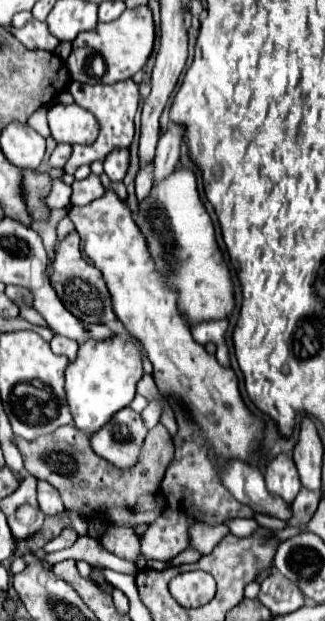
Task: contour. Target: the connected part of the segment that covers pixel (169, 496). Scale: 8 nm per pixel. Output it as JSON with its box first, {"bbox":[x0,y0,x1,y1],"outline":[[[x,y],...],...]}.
{"bbox":[68,190,264,568],"outline":[[[106,190],[104,196],[96,198],[88,206],[74,206],[68,216],[80,234],[82,250],[88,262],[102,272],[108,284],[114,314],[144,346],[144,352],[154,366],[156,386],[162,392],[170,392],[172,398],[180,398],[186,406],[186,412],[176,414],[176,458],[168,466],[160,486],[166,498],[166,510],[142,536],[142,550],[136,560],[138,568],[146,568],[148,560],[166,562],[186,550],[190,522],[186,522],[184,512],[188,512],[188,508],[206,512],[208,524],[220,524],[224,518],[236,516],[250,518],[250,508],[238,504],[238,500],[224,490],[218,472],[206,454],[208,448],[214,448],[220,460],[238,458],[246,462],[248,454],[258,448],[264,424],[256,420],[242,402],[234,370],[220,366],[202,344],[192,340],[190,324],[178,310],[176,290],[168,284],[168,280],[164,280],[164,276],[160,276],[160,272],[156,272],[156,264],[148,252],[148,242],[132,220],[132,212],[126,202],[120,200],[114,190]]]}

